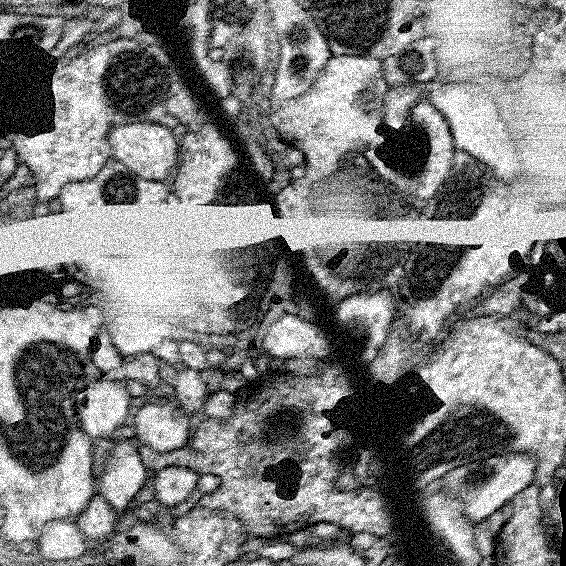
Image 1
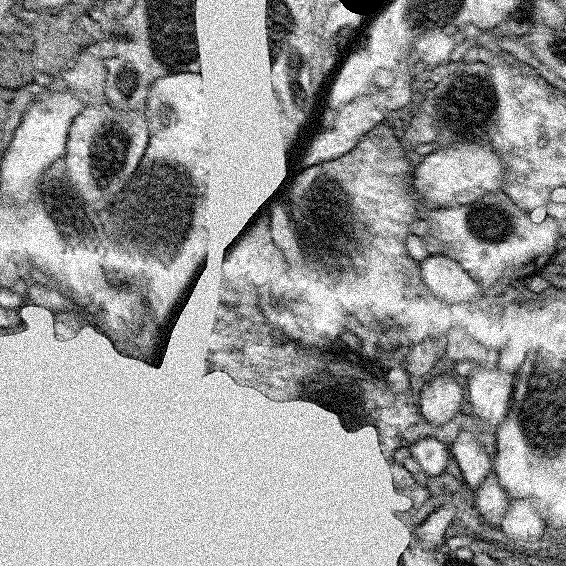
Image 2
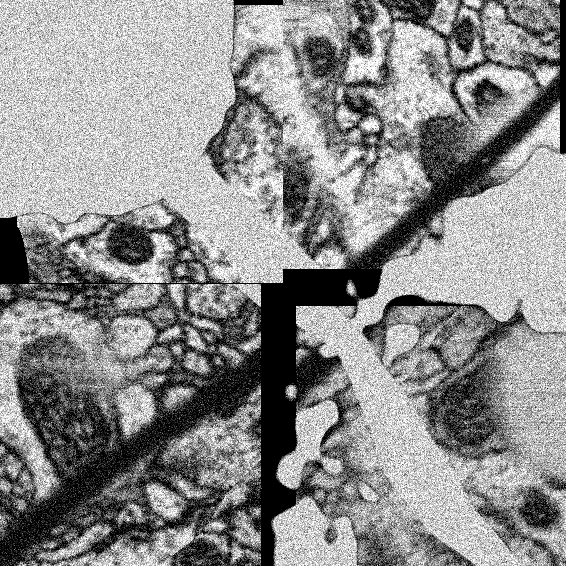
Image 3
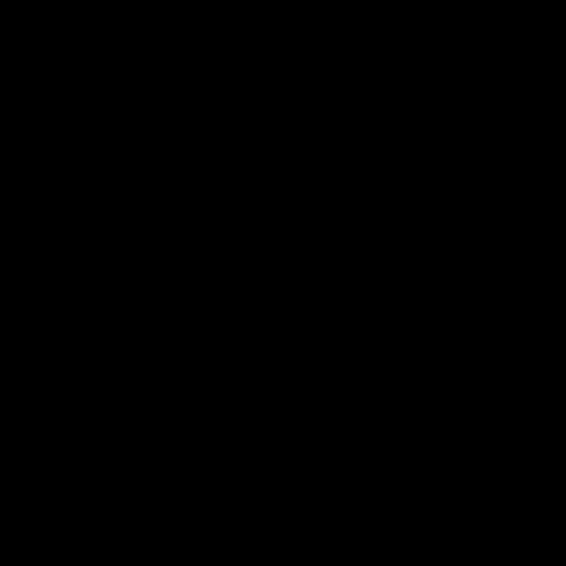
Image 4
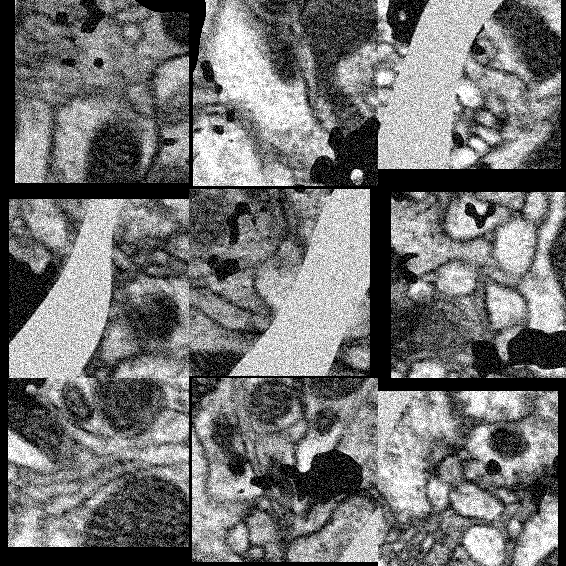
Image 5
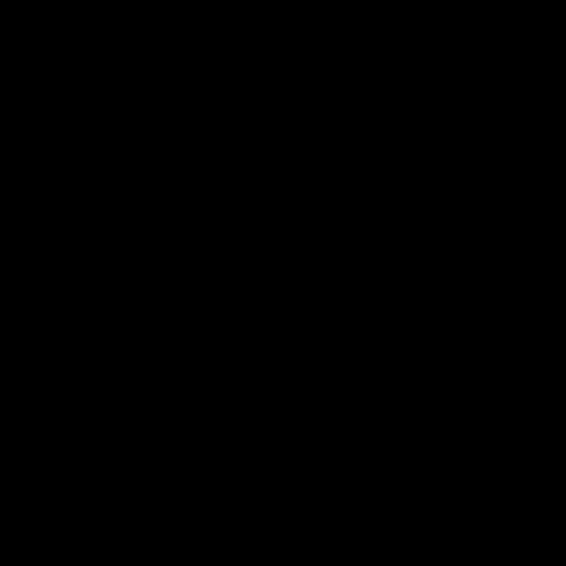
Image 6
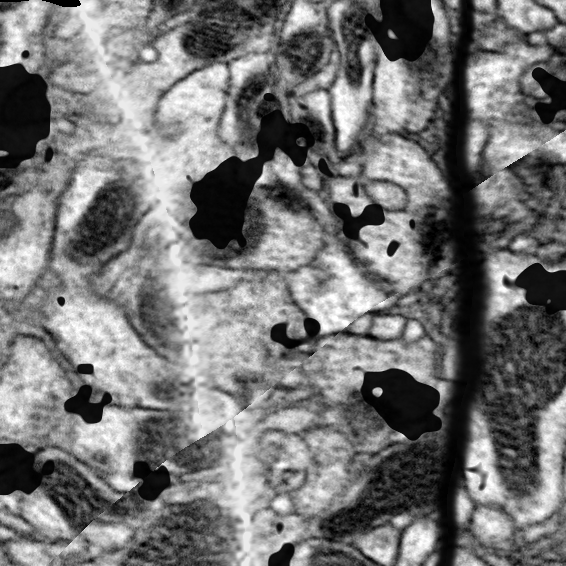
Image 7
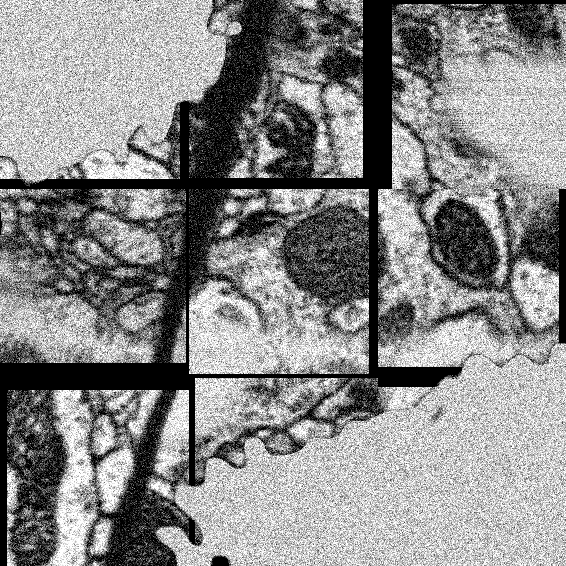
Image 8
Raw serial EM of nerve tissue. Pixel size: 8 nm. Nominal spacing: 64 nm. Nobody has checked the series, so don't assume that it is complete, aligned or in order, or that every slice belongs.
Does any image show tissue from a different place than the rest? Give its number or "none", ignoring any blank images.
none

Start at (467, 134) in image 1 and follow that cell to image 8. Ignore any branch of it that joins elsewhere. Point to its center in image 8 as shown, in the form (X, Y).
(542, 294)

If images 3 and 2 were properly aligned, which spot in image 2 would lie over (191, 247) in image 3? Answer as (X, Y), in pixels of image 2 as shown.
(417, 218)

